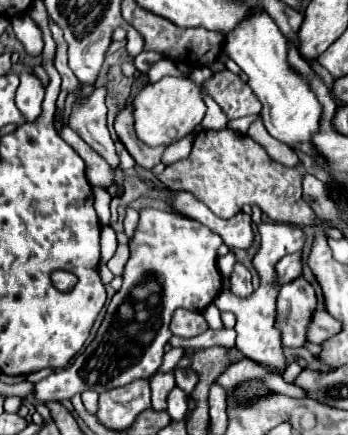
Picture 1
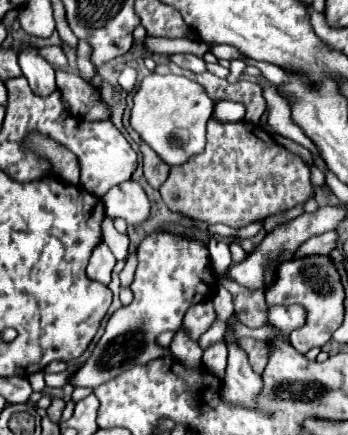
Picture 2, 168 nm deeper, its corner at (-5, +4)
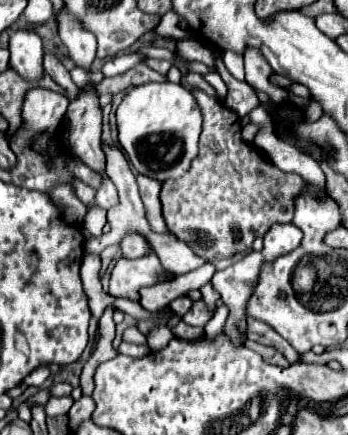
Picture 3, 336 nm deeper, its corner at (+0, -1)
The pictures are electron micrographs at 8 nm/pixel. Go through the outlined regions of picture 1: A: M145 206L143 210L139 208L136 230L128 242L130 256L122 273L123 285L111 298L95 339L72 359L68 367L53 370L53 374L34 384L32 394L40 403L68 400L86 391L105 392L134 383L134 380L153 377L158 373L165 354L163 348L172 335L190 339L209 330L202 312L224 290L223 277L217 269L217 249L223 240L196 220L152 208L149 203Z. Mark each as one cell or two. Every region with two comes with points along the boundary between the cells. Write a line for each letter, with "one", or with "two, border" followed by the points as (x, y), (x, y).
A: two, border (201, 313), (179, 307), (172, 314), (169, 322), (169, 329), (172, 334)

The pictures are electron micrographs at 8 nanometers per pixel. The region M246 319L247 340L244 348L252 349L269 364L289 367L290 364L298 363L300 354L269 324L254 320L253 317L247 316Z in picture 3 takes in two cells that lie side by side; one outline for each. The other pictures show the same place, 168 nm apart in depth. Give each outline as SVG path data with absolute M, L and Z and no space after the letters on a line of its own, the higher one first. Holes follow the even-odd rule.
M253 317L247 319L247 340L269 346L279 351L289 361L289 364L298 363L300 354L289 345L287 340L280 337L269 324L264 321L254 320Z
M246 340L243 347L246 349L252 349L252 351L259 354L260 357L269 364L275 364L280 367L289 367L290 365L286 357L269 346L259 344L251 340Z

